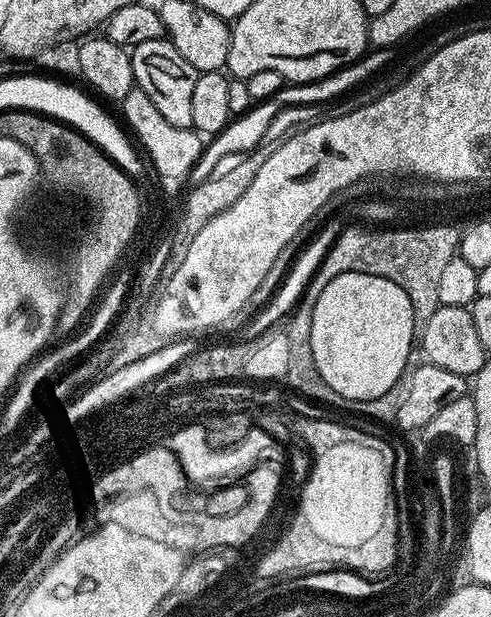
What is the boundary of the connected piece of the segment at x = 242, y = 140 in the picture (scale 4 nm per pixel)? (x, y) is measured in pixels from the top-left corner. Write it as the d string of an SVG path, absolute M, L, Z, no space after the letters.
M375 48L374 50L367 52L356 62L350 63L348 66L342 67L340 70L334 71L332 74L326 75L324 78L318 79L314 83L283 86L283 88L278 90L272 98L263 100L262 102L251 106L245 114L233 118L230 123L227 124L227 127L207 144L207 147L203 150L202 156L199 159L199 163L194 165L189 173L189 182L192 181L191 184L194 185L202 183L227 159L241 156L253 150L264 137L274 118L276 118L279 112L284 108L297 105L331 102L332 100L355 90L358 86L361 86L364 82L373 78L376 75L374 73L378 72L391 61L392 54L394 53L391 48Z

